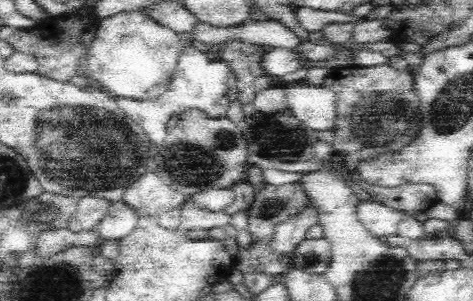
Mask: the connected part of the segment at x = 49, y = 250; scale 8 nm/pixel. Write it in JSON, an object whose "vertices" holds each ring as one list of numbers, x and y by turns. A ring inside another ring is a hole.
{"vertices":[[67,226,47,230,37,238,37,254,40,258,50,258,61,254,70,247,82,247,89,251,93,246,100,243,96,230,80,230,72,232]]}

